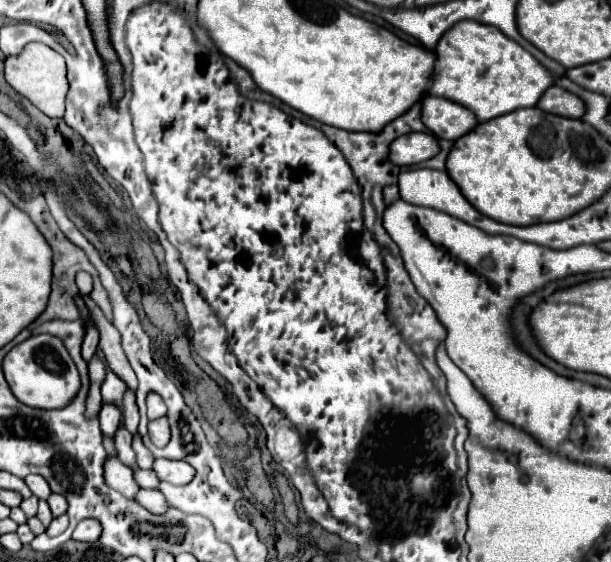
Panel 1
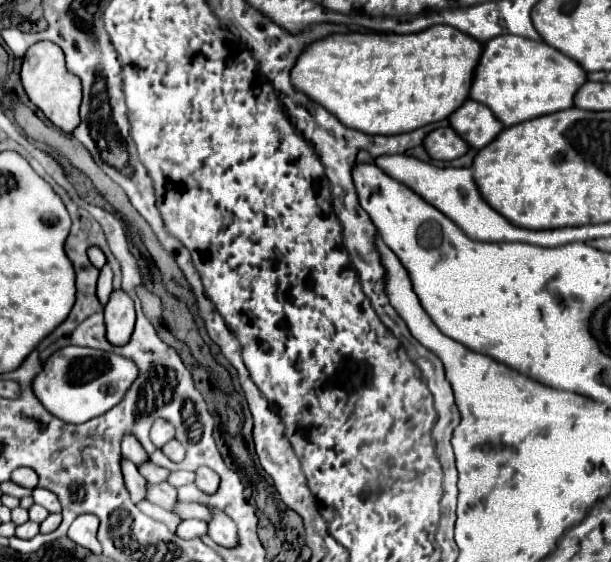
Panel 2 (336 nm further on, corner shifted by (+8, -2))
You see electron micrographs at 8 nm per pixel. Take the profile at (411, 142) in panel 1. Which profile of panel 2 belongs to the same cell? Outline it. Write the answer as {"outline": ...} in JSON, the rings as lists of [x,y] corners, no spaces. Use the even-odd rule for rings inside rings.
{"outline":[[[438,127],[424,139],[424,149],[432,159],[452,161],[456,157],[462,157],[468,145],[454,133],[452,127]]]}

